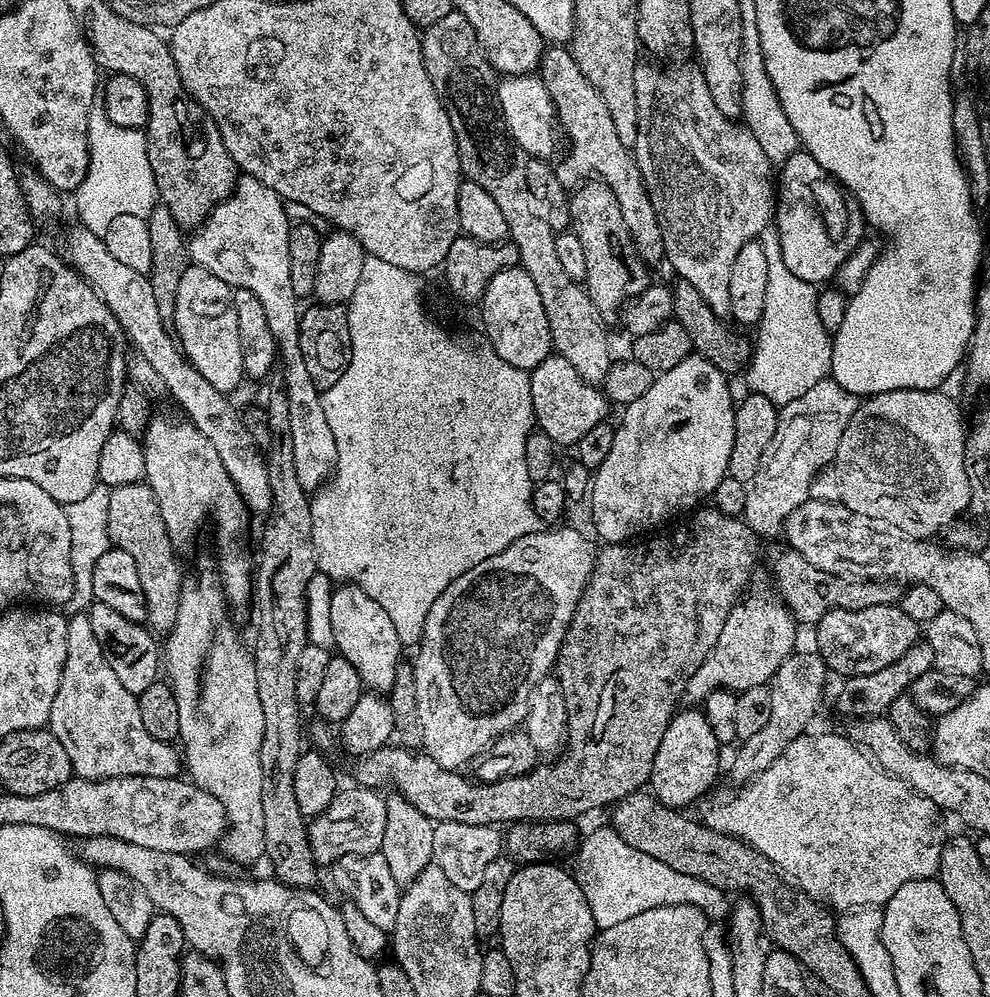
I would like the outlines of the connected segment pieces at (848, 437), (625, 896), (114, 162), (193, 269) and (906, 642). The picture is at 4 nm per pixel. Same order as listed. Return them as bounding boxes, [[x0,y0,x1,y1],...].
[[834,390,970,538],[579,824,732,930],[74,107,158,235],[174,264,245,394],[814,604,922,678]]

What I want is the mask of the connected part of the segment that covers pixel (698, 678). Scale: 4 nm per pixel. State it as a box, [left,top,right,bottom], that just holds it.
[684,592,797,702]

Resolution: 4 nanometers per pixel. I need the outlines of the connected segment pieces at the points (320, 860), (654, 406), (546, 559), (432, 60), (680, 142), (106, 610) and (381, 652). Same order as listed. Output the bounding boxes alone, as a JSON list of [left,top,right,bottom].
[[308,787,386,866],[590,354,736,544],[412,526,596,770],[420,10,614,385],[634,63,777,317],[86,602,162,696],[328,583,402,694]]

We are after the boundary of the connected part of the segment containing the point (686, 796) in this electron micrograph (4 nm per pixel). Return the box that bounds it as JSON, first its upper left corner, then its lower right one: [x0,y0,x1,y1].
[650,706,722,810]

